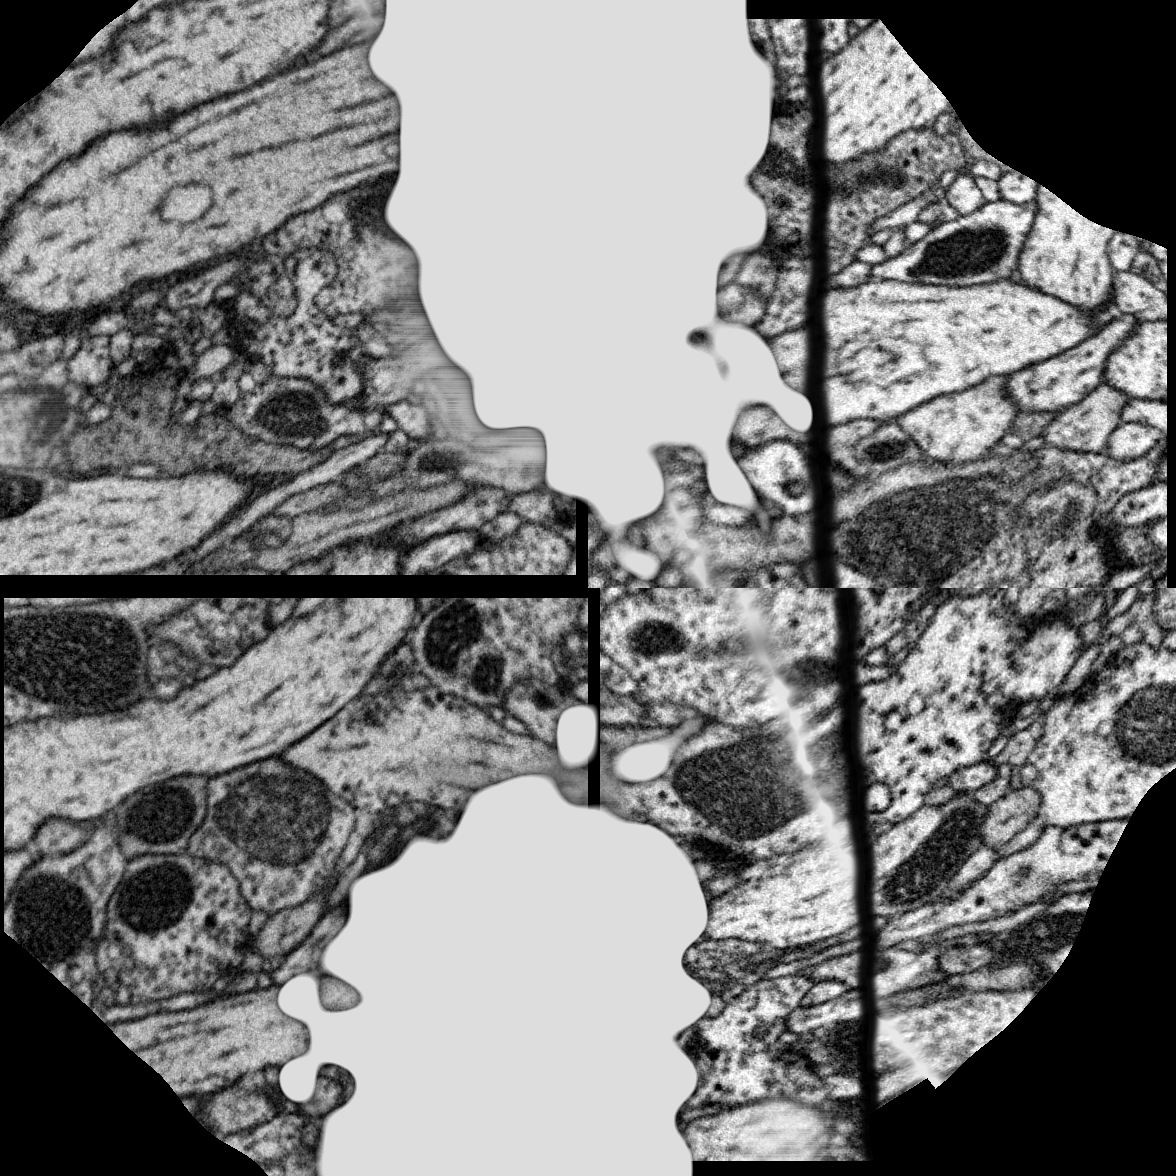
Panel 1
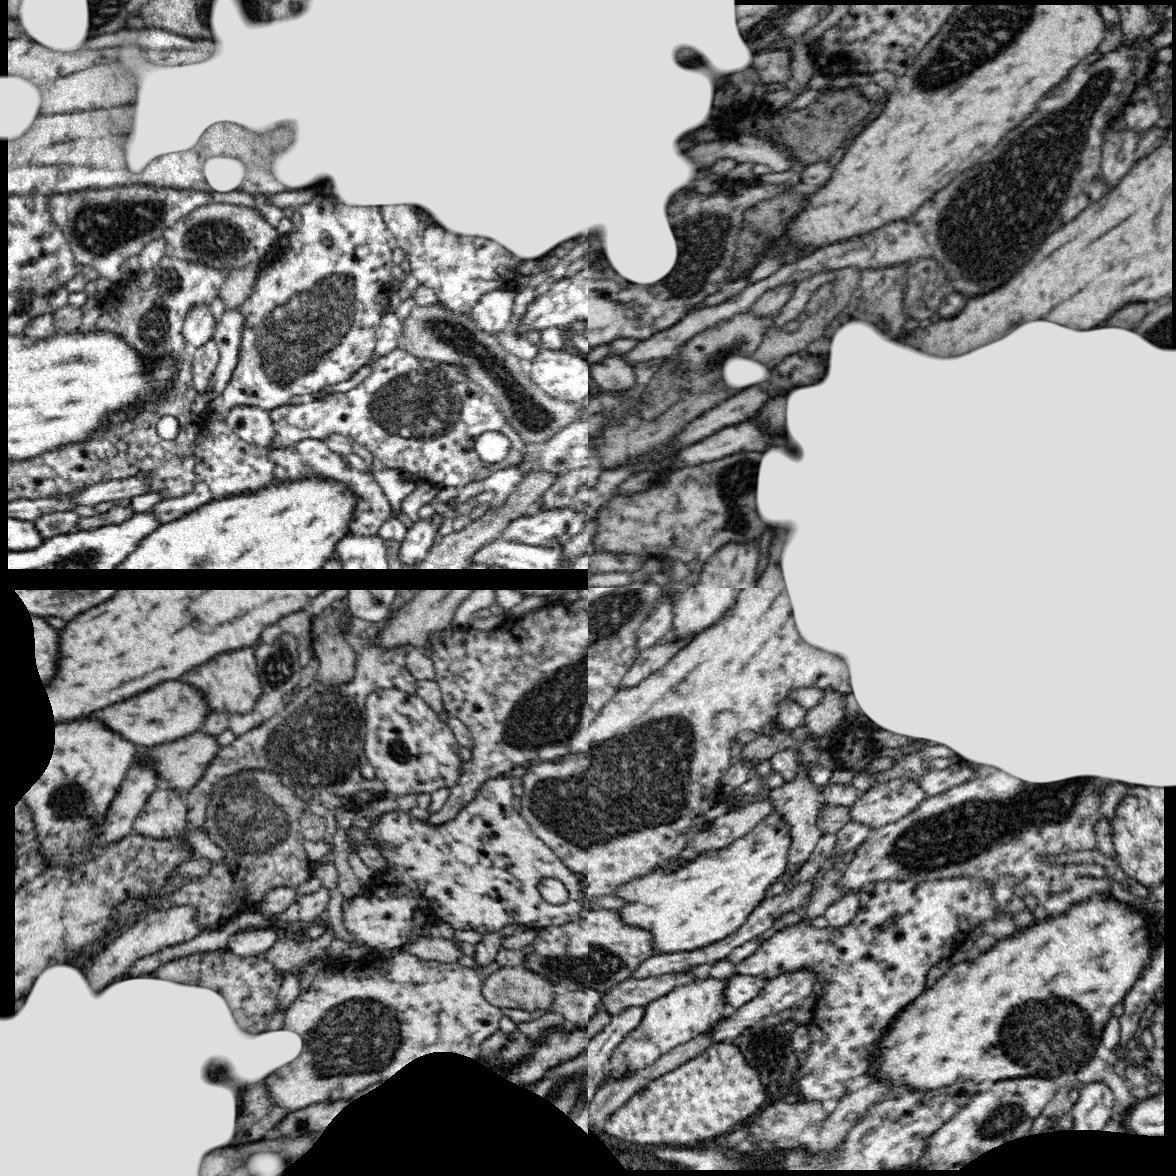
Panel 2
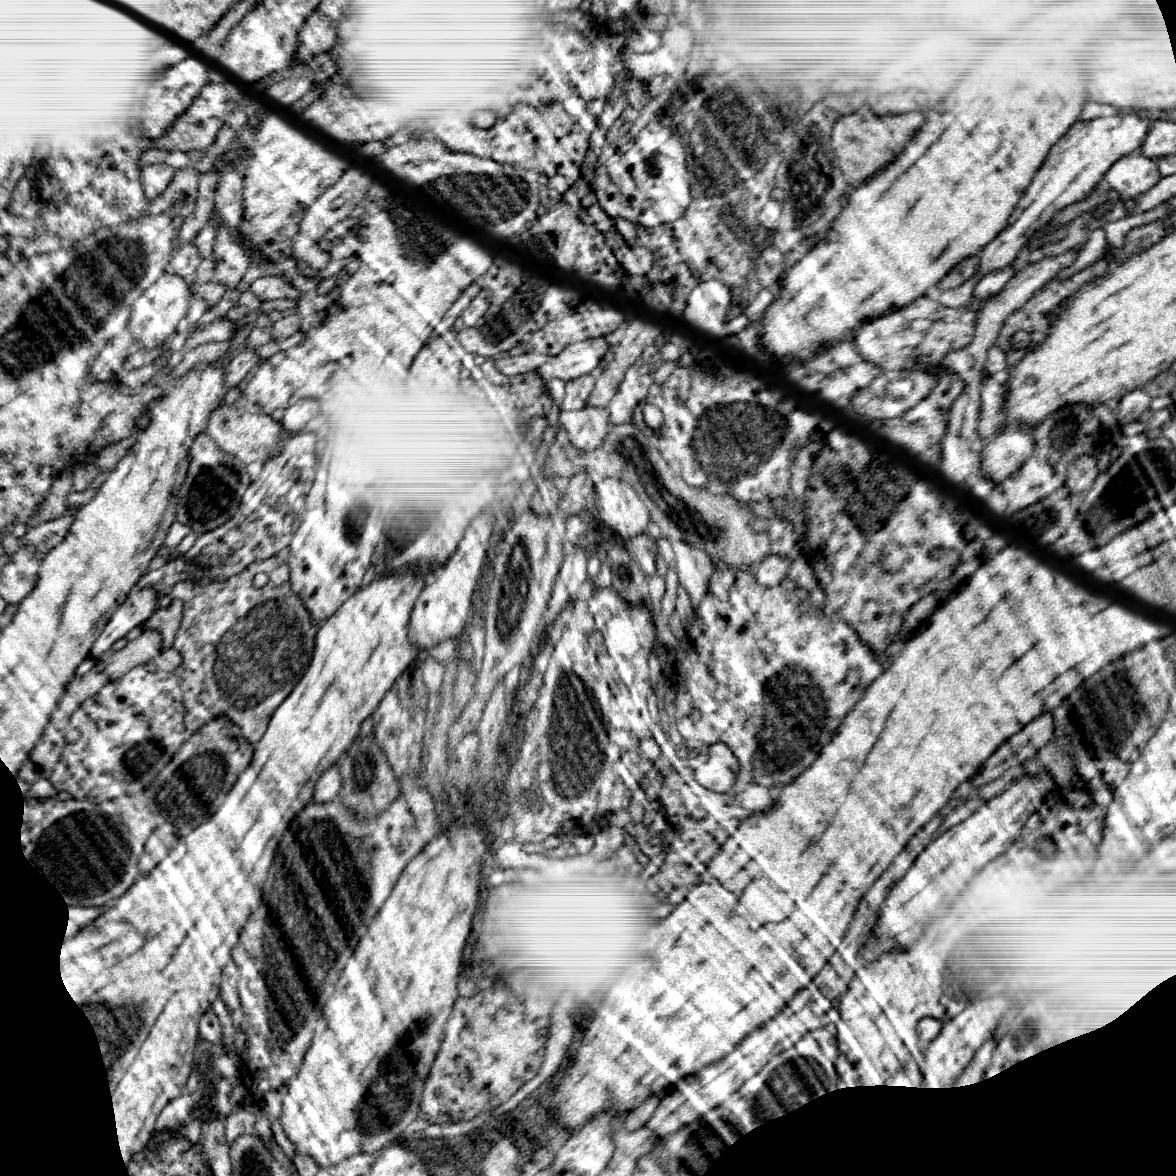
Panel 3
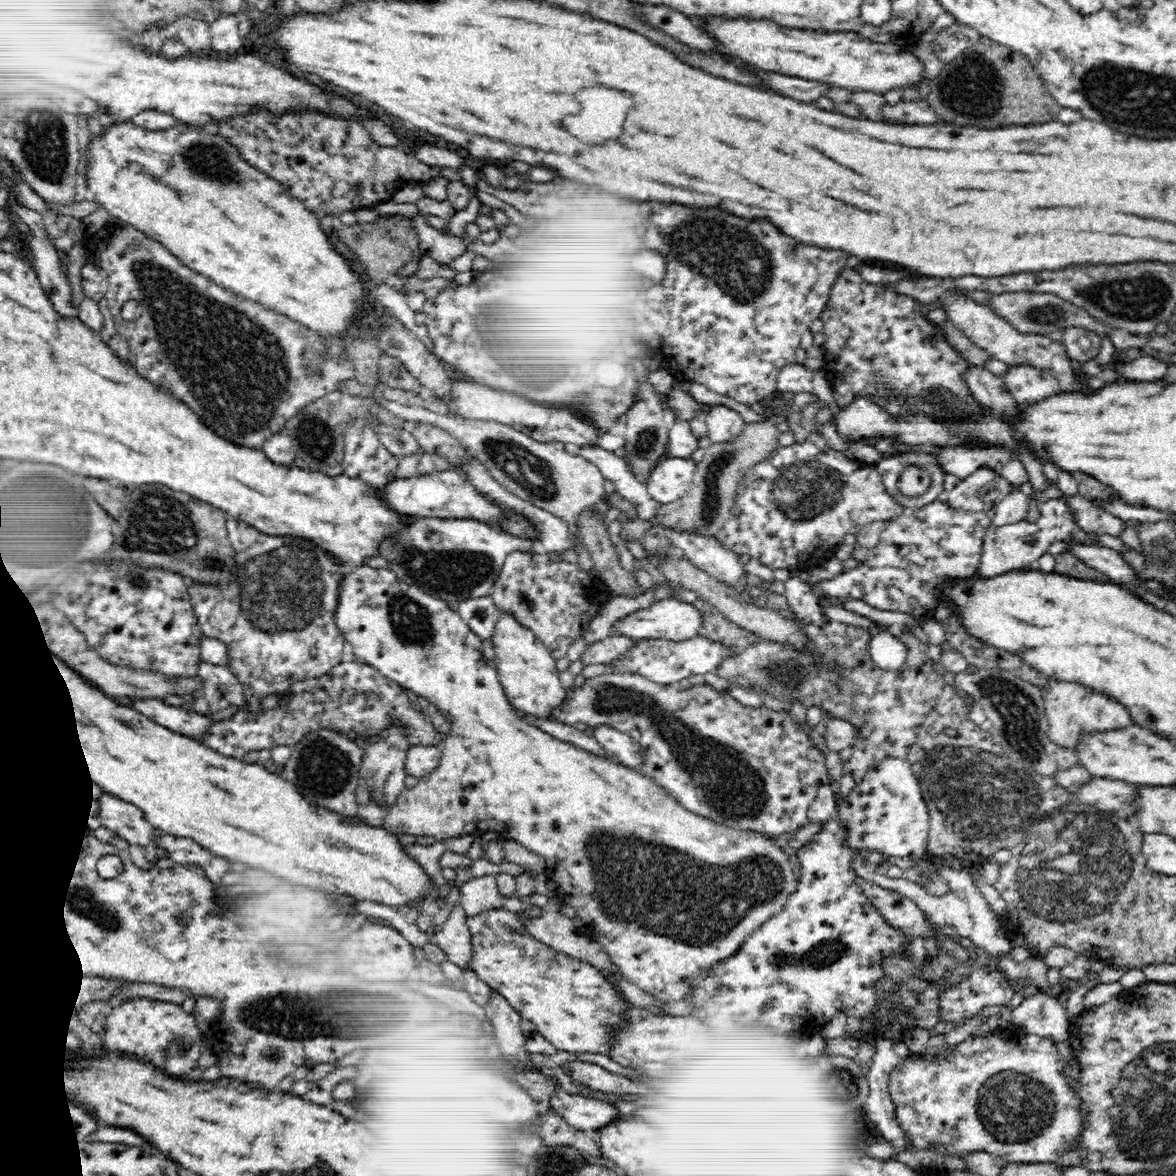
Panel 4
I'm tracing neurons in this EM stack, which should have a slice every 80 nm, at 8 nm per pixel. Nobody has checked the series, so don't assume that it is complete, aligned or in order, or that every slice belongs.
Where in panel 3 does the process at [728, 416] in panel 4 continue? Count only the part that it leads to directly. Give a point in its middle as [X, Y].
[692, 568]

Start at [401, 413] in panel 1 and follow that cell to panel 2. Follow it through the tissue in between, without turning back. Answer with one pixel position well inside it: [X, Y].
[614, 376]

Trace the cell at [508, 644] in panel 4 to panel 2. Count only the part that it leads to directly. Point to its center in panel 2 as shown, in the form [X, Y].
[729, 580]

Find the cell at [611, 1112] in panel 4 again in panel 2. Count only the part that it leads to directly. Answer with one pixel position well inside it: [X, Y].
[740, 990]

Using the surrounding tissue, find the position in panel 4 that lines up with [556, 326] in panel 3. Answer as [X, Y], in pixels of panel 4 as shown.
[674, 669]

